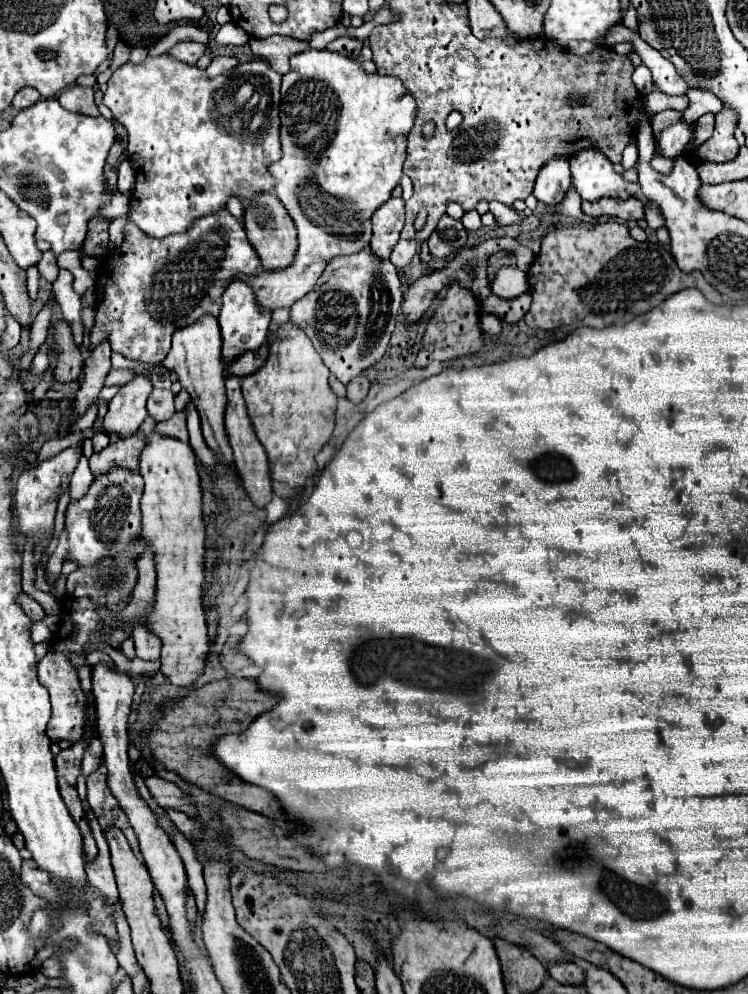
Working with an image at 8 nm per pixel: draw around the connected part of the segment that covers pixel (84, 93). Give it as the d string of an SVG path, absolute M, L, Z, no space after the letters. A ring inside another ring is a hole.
M72 85L64 89L58 97L58 103L72 113L82 113L82 115L100 115L98 107L94 103L94 91L92 87L78 87Z

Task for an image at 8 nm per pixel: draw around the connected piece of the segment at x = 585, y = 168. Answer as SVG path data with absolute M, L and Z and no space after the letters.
M584 149L570 157L572 181L586 201L596 201L620 191L636 195L640 189L634 183L624 181L612 167L610 159L598 149Z

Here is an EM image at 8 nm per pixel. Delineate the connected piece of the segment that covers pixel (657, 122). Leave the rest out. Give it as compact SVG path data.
M662 111L662 113L658 113L658 115L654 115L652 117L652 129L654 129L654 135L658 135L664 127L668 127L668 125L674 125L674 123L678 123L680 121L680 115L678 115L678 111Z

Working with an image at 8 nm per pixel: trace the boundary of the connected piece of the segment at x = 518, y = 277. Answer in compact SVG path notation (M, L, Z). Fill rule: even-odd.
M500 267L492 279L492 293L502 299L514 299L528 291L526 273L518 267Z

